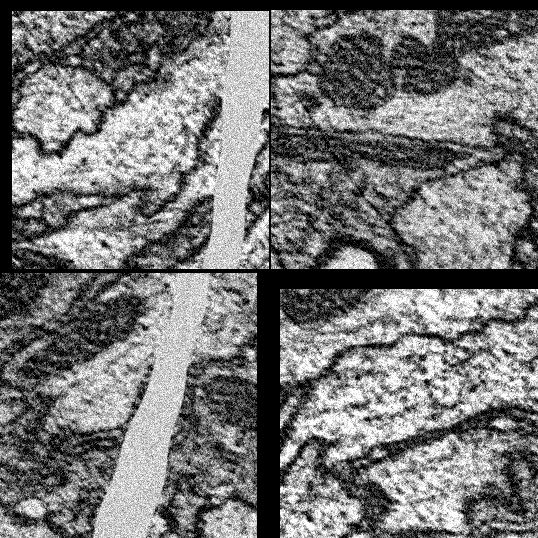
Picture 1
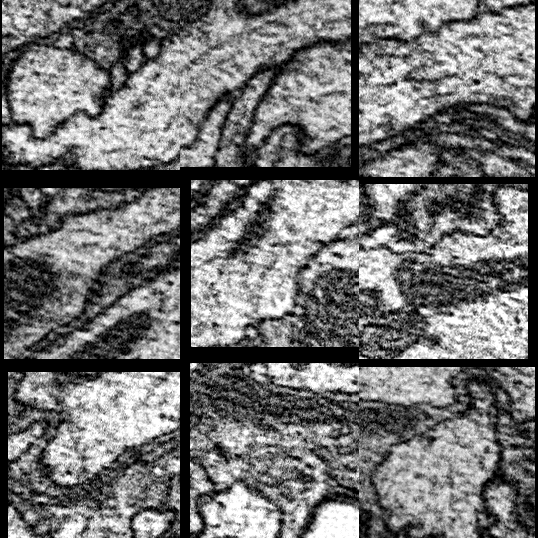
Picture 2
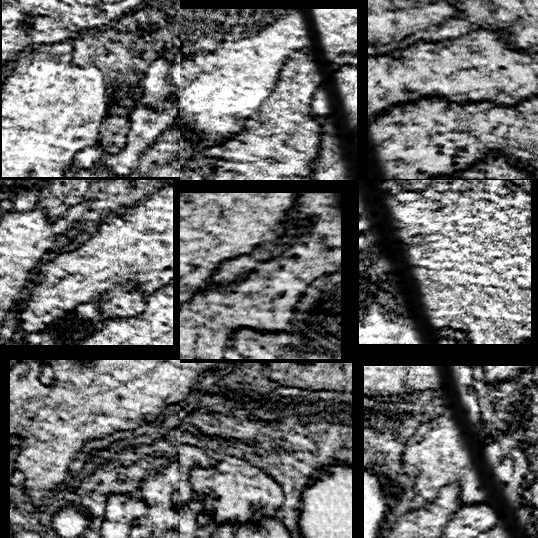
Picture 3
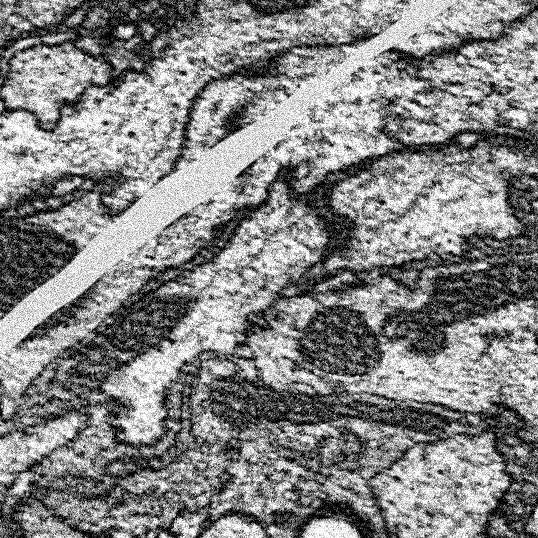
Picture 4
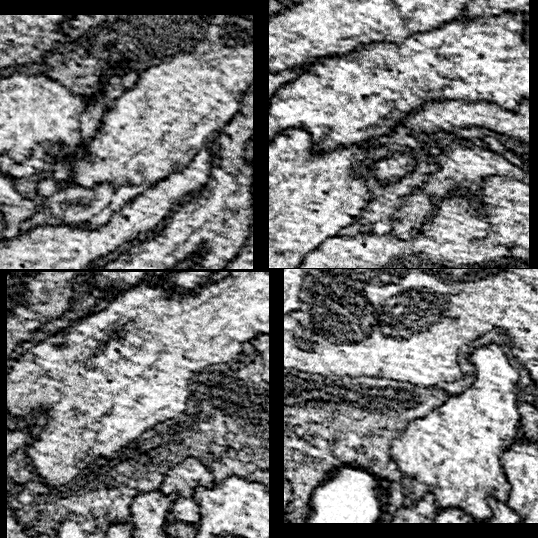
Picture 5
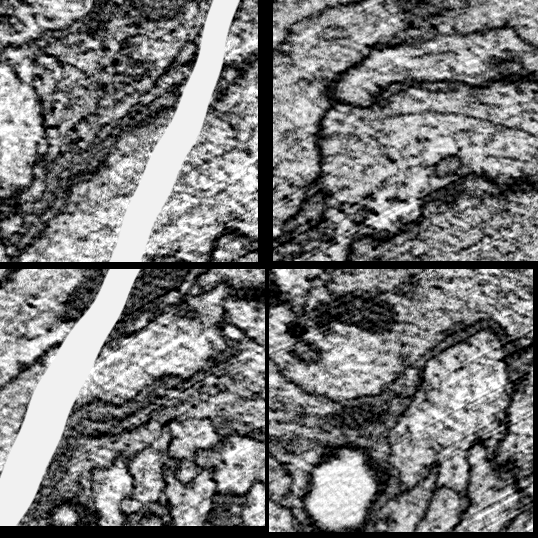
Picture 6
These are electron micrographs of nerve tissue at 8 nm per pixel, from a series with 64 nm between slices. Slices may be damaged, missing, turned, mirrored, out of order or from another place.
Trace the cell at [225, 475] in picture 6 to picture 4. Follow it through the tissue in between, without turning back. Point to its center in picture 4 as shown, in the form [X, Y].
[232, 536]

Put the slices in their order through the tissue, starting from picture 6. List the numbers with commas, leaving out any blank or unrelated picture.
6, 3, 5, 2, 1, 4

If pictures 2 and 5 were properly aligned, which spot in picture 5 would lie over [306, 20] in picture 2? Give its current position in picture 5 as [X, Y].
[304, 31]

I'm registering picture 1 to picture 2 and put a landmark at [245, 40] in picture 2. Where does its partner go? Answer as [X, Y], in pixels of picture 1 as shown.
[289, 347]

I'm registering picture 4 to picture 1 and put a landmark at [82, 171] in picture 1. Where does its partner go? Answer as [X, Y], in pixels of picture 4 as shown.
[73, 149]

